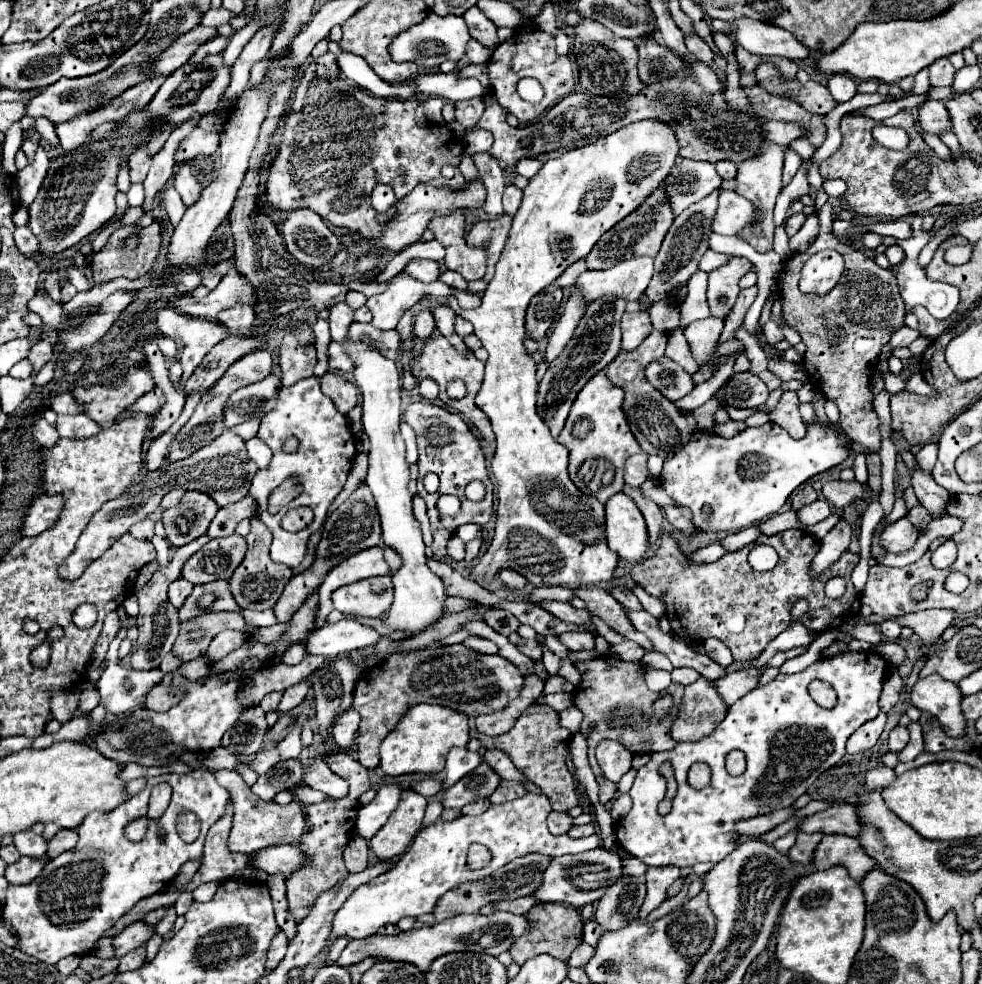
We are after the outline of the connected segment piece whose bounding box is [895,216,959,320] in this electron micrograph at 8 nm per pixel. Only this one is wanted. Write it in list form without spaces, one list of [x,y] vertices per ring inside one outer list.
[[[915,216],[911,228],[913,228],[911,238],[899,240],[899,246],[905,250],[905,260],[895,268],[899,292],[901,292],[901,296],[903,296],[905,304],[907,304],[907,308],[913,308],[913,306],[917,306],[917,304],[923,304],[934,318],[944,320],[955,312],[955,308],[957,308],[957,304],[959,304],[959,290],[957,290],[955,286],[951,286],[951,284],[927,280],[925,270],[917,264],[917,254],[921,252],[921,248],[923,248],[927,242],[931,242],[931,240],[935,238],[937,230],[923,230],[921,224],[919,224],[919,216]]]

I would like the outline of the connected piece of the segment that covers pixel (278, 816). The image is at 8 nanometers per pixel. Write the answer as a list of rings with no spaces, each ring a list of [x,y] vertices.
[[[219,770],[213,772],[217,782],[227,788],[233,804],[233,828],[229,834],[229,850],[231,852],[241,852],[241,854],[253,854],[257,850],[263,850],[267,846],[277,846],[277,844],[299,844],[301,836],[307,830],[307,818],[303,812],[301,802],[289,802],[287,806],[279,806],[277,802],[265,802],[257,798],[249,786],[243,782],[243,778],[237,772],[229,770]]]

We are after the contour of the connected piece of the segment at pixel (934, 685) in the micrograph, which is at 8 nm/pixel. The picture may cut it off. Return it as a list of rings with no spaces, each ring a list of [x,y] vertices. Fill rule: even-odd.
[[[939,676],[919,678],[911,692],[911,704],[915,708],[933,714],[943,730],[951,736],[961,736],[965,730],[965,718],[961,714],[961,692],[957,684]]]

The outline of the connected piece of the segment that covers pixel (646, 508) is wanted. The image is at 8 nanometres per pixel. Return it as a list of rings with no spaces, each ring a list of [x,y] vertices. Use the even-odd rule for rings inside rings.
[[[623,486],[623,492],[627,492],[627,494],[635,500],[635,504],[639,506],[639,510],[643,512],[645,522],[647,522],[647,530],[649,530],[649,542],[651,542],[651,544],[655,544],[655,542],[657,542],[657,538],[659,538],[659,534],[661,534],[663,510],[661,510],[657,504],[653,504],[651,500],[643,498],[643,496],[639,494],[639,490],[637,490],[637,488]]]

